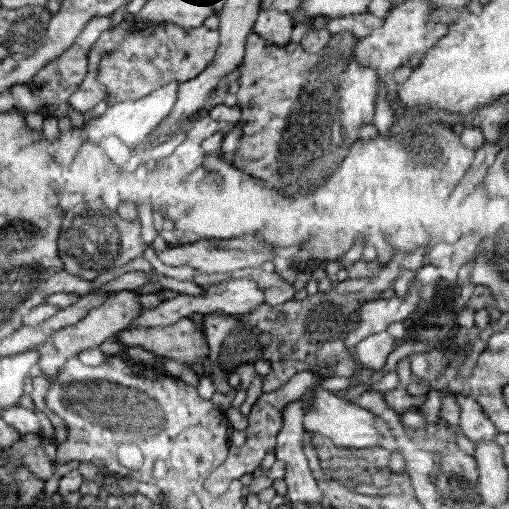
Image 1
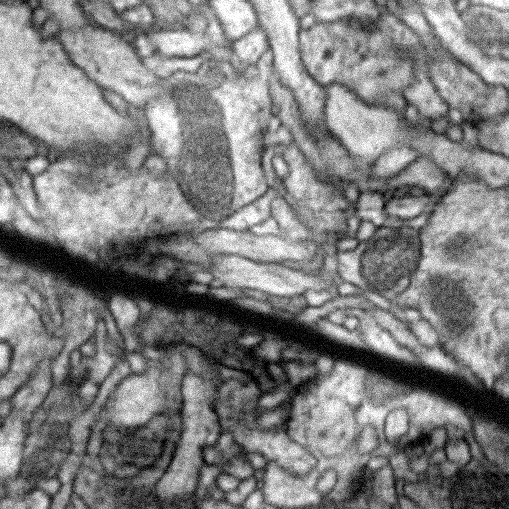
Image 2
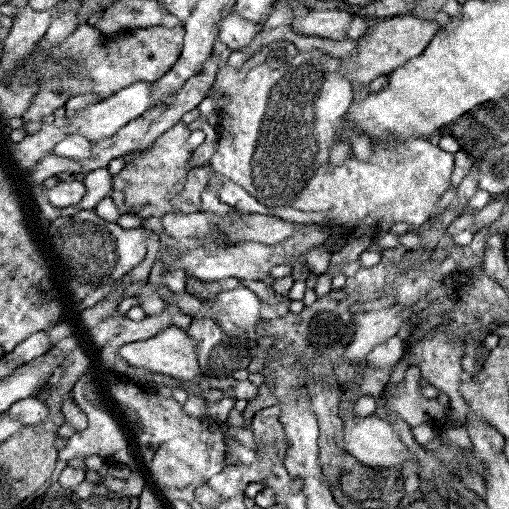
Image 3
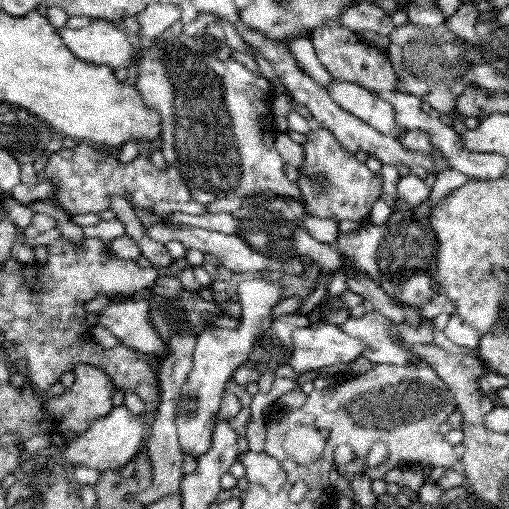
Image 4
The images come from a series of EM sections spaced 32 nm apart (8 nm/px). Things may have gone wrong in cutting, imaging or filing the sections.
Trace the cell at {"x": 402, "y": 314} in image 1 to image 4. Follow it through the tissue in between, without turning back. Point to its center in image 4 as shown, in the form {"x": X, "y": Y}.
{"x": 129, "y": 320}

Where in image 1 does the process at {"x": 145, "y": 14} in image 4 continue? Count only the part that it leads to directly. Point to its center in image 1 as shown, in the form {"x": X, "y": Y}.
{"x": 352, "y": 1}

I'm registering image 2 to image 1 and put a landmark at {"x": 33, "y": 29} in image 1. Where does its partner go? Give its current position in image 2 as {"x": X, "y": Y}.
{"x": 481, "y": 31}

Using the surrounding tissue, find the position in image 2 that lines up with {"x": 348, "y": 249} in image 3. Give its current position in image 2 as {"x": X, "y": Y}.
{"x": 136, "y": 265}

